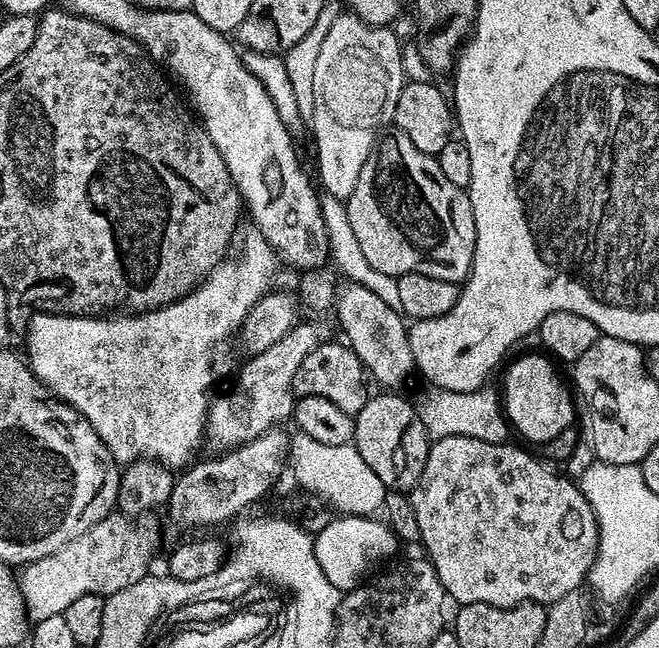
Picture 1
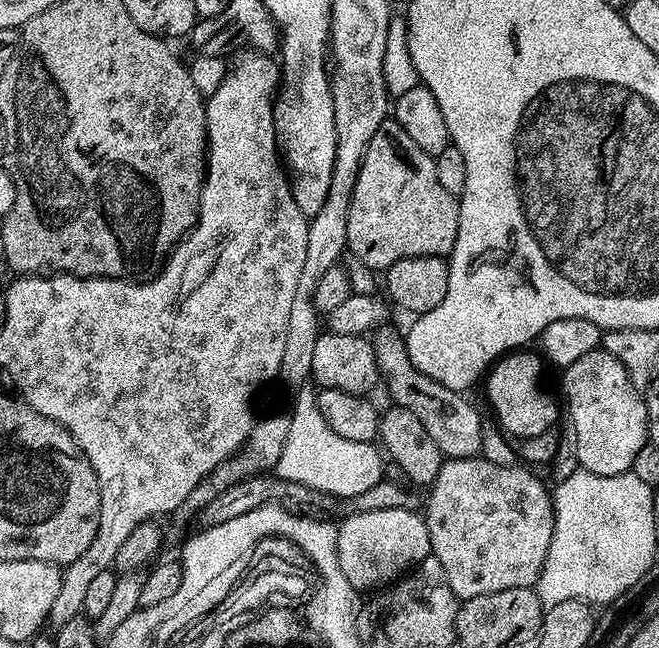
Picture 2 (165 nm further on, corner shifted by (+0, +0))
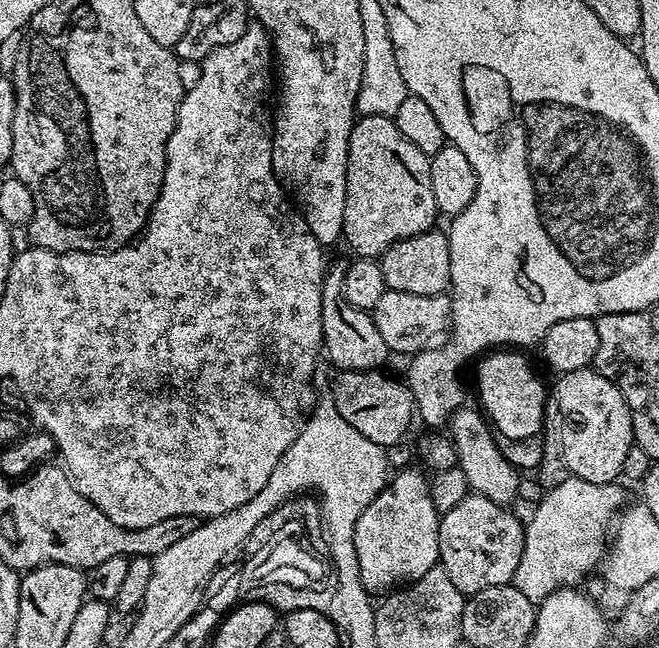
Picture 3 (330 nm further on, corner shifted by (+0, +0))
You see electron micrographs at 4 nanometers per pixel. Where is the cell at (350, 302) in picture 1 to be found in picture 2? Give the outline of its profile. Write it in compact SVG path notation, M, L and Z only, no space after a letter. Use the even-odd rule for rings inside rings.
M392 326L377 328L371 337L371 341L383 387L388 387L389 394L396 399L393 400L395 407L405 408L416 415L418 422L422 422L422 426L426 426L426 434L430 434L430 438L434 438L434 442L438 445L438 450L445 458L466 458L467 456L477 455L480 451L482 430L484 429L485 421L483 419L480 420L479 410L464 397L467 395L463 391L442 386L442 382L434 382L434 378L430 378L426 374L419 372L410 362L405 337L401 333L399 336L392 329Z

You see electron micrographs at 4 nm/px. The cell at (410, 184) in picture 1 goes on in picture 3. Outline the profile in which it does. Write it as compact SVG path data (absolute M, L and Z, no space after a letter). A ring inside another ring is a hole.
M360 116L355 121L350 130L350 138L346 141L348 149L348 165L346 166L346 210L342 214L342 226L344 234L343 243L348 243L350 247L356 251L355 255L360 258L378 258L390 246L394 246L394 242L398 242L402 238L410 238L414 234L422 234L429 231L433 227L432 224L438 217L438 209L434 202L434 186L430 186L430 166L432 161L426 154L422 154L422 150L418 150L418 146L414 146L414 142L410 142L402 135L402 130L398 130L395 119L390 116Z

